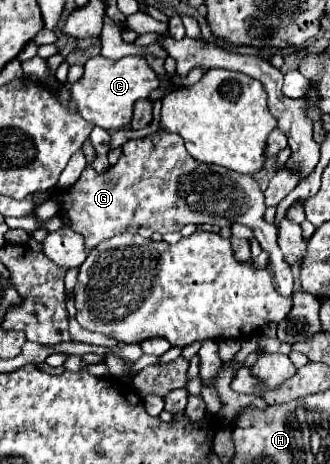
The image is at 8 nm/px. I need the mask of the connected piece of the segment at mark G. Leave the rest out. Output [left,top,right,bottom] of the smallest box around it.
[52,130,292,296]

